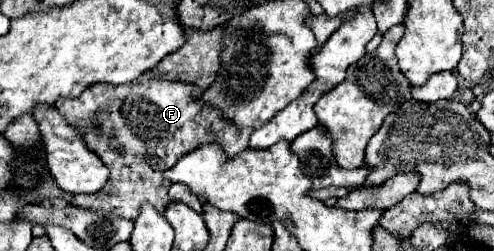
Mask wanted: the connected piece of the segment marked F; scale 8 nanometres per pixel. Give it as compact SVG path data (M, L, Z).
M148 80L144 84L120 84L120 86L96 84L96 86L90 86L88 90L84 90L82 96L78 96L78 98L60 98L56 102L58 112L70 122L70 126L74 126L76 130L80 130L84 134L88 148L94 150L102 158L106 168L110 170L108 184L102 190L98 190L96 194L92 194L88 198L76 196L72 200L72 206L78 206L84 210L114 212L116 216L134 222L140 214L138 210L140 210L142 202L150 202L158 212L164 212L166 206L172 202L168 198L170 182L164 178L164 172L168 168L172 168L184 154L188 154L208 142L220 144L222 150L226 152L226 156L236 156L238 152L246 150L252 128L244 128L244 130L236 128L234 124L222 120L220 112L214 108L206 108L206 112L202 112L200 96L202 96L202 90L198 90L192 84L168 82L168 80Z

